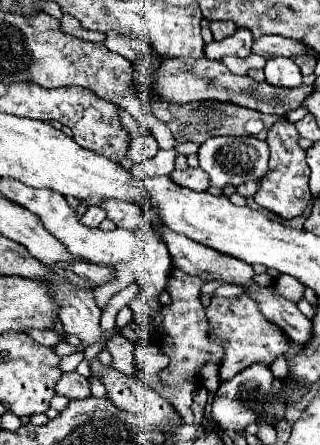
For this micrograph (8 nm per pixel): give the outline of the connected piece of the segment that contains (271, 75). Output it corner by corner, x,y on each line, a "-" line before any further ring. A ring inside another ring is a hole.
272,58
264,66
266,82
272,86
284,86
284,88
296,88
302,84
302,74
292,58

